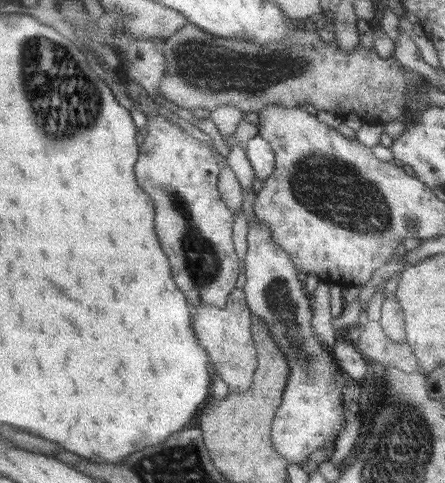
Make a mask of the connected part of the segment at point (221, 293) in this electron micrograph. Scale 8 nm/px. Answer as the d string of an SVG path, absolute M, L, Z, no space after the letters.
M159 114L148 116L146 129L147 135L140 146L140 161L136 164L135 172L140 186L152 195L152 199L156 199L156 227L160 231L160 241L164 247L168 247L172 271L176 271L176 283L180 283L180 289L187 295L193 308L202 304L224 308L237 287L242 269L232 241L234 212L219 190L222 168L206 142L190 135L166 117Z

